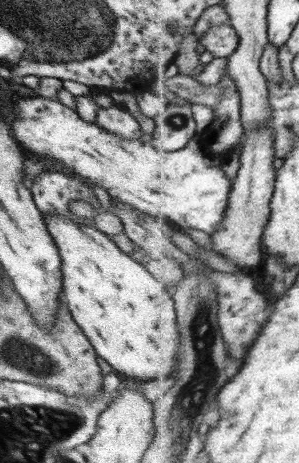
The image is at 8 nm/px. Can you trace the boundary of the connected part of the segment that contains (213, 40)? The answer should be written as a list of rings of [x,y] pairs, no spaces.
[[[223,23],[208,28],[200,42],[214,57],[228,58],[239,47],[240,37],[232,25]]]

